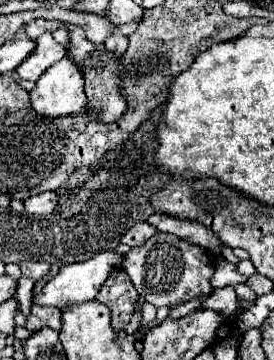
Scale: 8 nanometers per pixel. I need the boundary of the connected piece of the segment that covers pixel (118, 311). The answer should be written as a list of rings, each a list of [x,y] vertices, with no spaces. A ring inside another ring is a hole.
[[[117,268],[109,276],[109,280],[103,284],[95,300],[111,308],[111,324],[119,332],[119,330],[125,330],[125,326],[129,324],[135,312],[135,302],[139,300],[139,294],[133,288],[127,272],[123,268]]]

